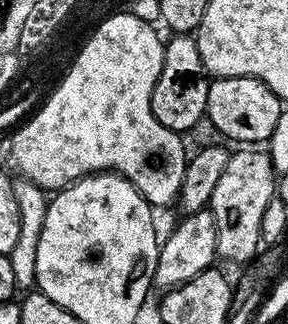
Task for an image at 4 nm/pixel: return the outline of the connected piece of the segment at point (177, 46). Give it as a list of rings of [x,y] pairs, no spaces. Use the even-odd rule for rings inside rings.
[[[177,33],[169,38],[164,41],[162,75],[158,75],[158,83],[154,83],[152,110],[162,127],[170,127],[170,131],[184,135],[207,114],[210,75],[204,70],[202,55],[198,55],[195,36]]]

